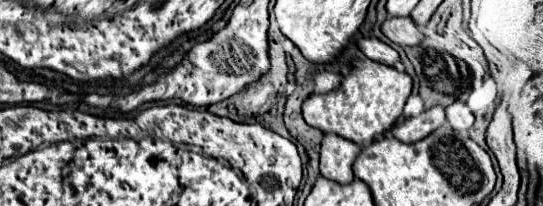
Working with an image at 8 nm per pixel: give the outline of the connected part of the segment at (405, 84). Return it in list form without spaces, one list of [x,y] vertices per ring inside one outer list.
[[[369,58],[353,60],[349,74],[341,84],[327,94],[309,94],[303,100],[303,118],[309,126],[321,132],[333,132],[355,144],[369,144],[383,136],[401,116],[407,96],[411,94],[411,78],[405,72],[397,72],[393,66],[373,62]]]

